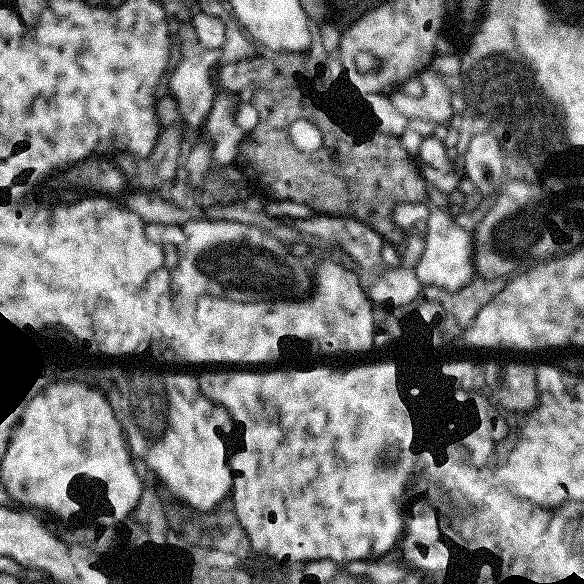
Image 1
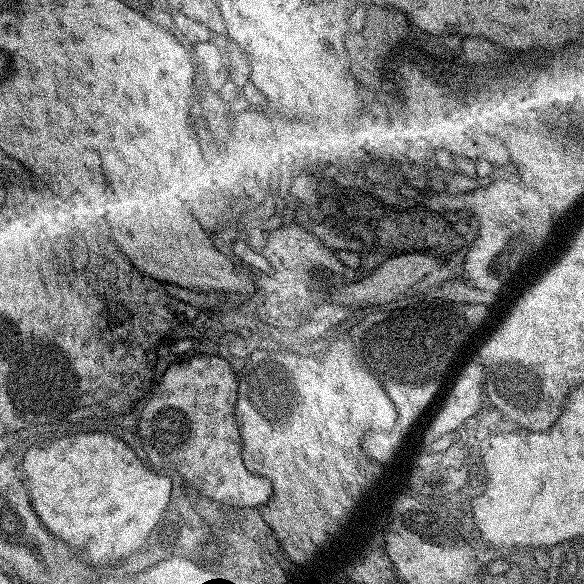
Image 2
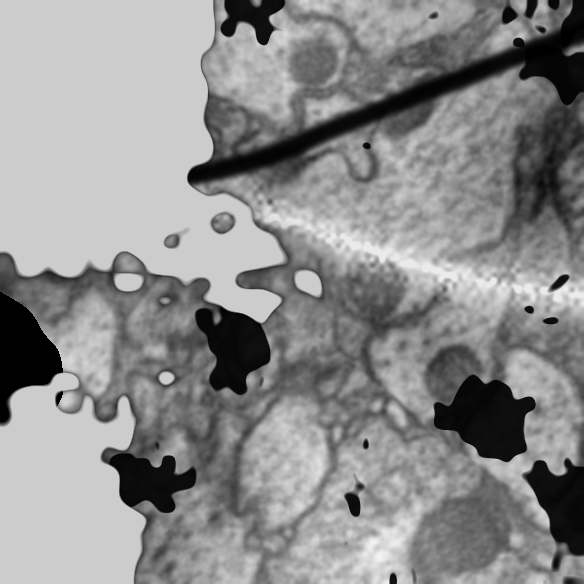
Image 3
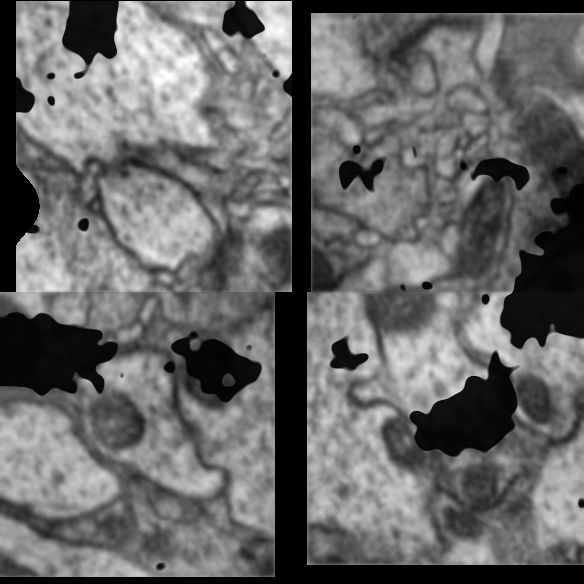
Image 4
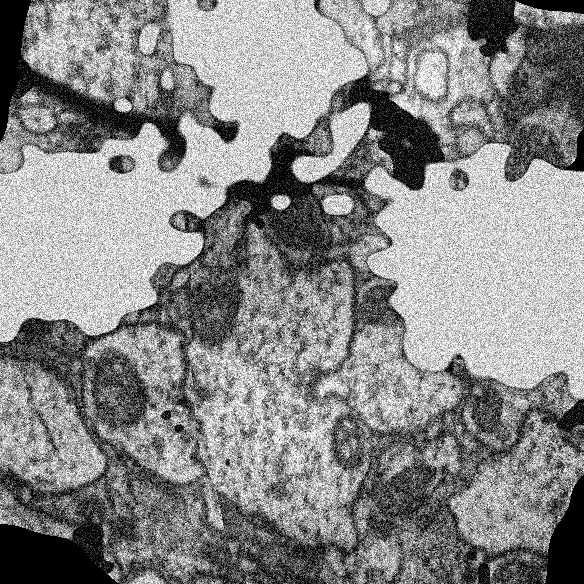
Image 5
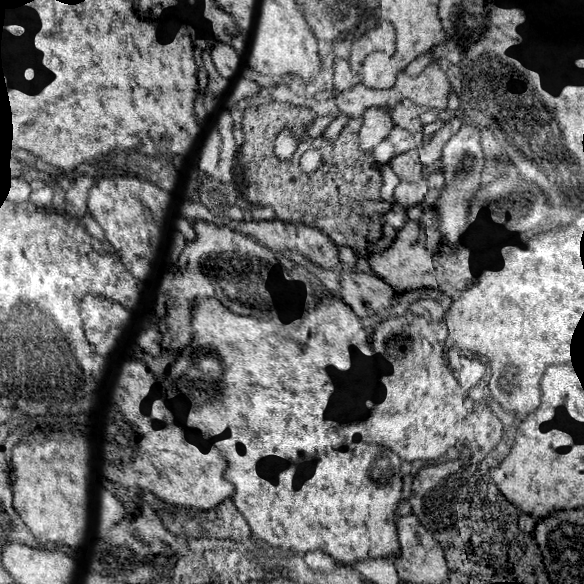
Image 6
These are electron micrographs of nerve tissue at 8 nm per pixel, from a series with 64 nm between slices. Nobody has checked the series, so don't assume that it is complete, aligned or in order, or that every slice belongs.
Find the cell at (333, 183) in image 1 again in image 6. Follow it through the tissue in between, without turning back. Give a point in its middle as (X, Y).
(344, 186)

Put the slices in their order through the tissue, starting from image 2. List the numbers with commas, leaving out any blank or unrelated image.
2, 3, 4, 5, 6, 1

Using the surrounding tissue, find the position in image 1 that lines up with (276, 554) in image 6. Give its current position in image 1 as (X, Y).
(272, 567)

